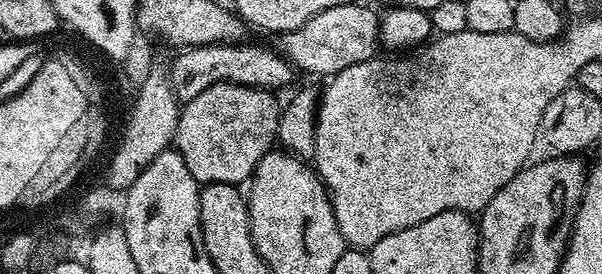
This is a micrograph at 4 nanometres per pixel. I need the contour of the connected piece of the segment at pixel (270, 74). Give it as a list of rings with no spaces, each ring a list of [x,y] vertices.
[[[237,42],[234,44],[207,44],[197,48],[185,48],[177,51],[176,61],[168,72],[168,80],[176,99],[187,102],[198,98],[202,90],[215,84],[245,84],[251,88],[277,90],[284,88],[292,80],[294,69],[279,51],[263,48],[260,44]]]

